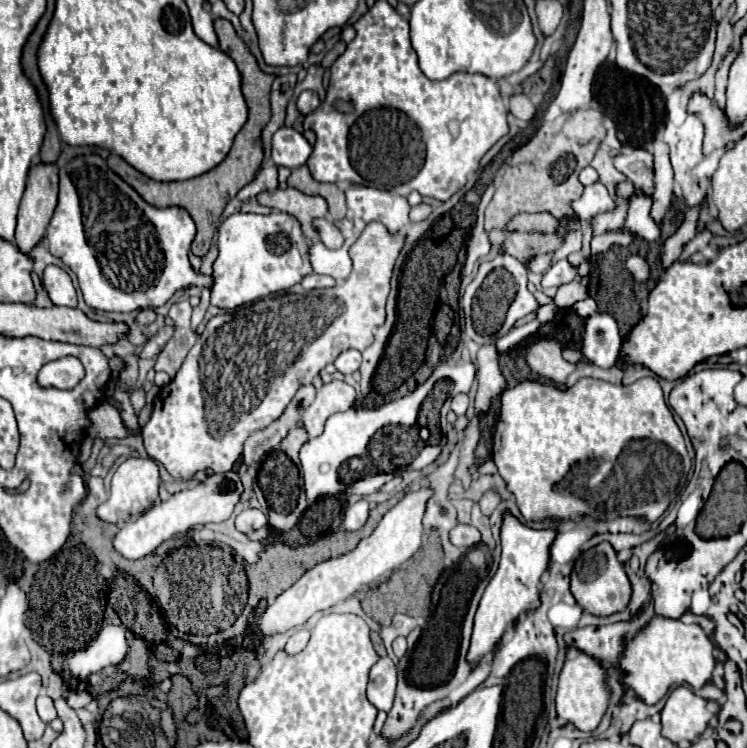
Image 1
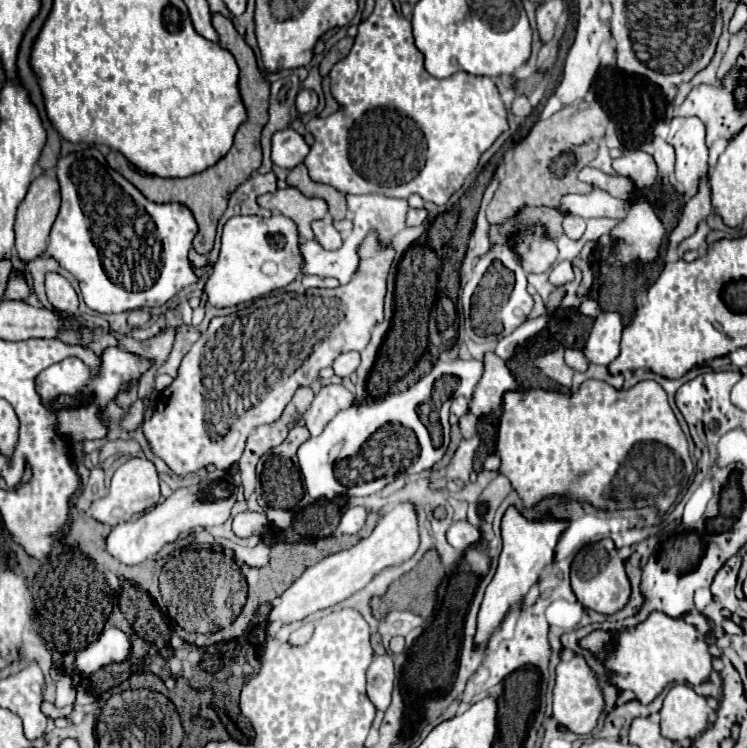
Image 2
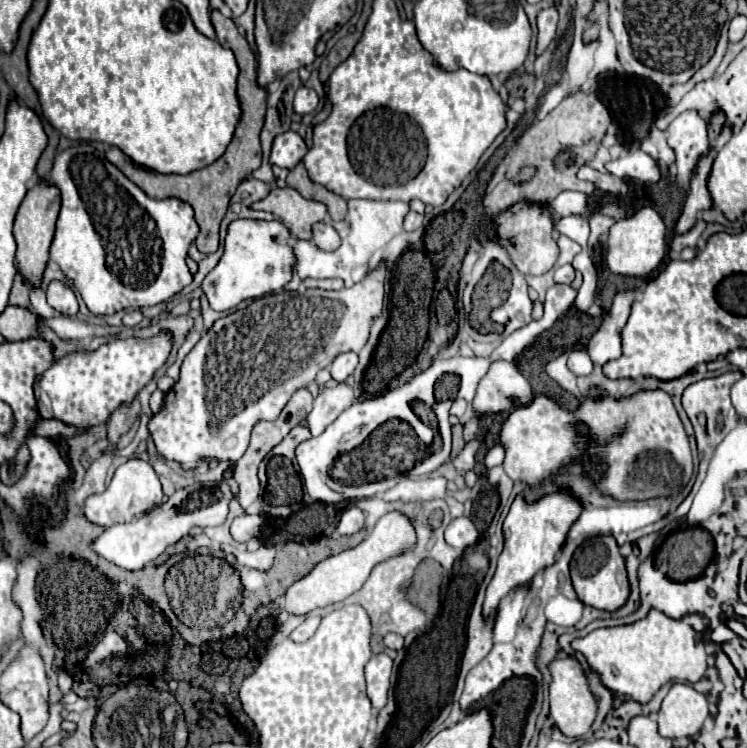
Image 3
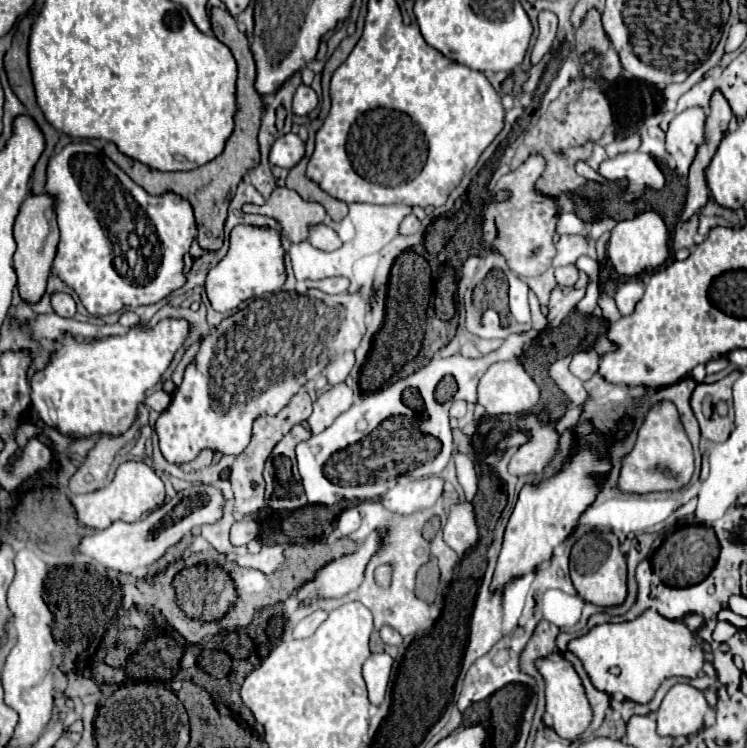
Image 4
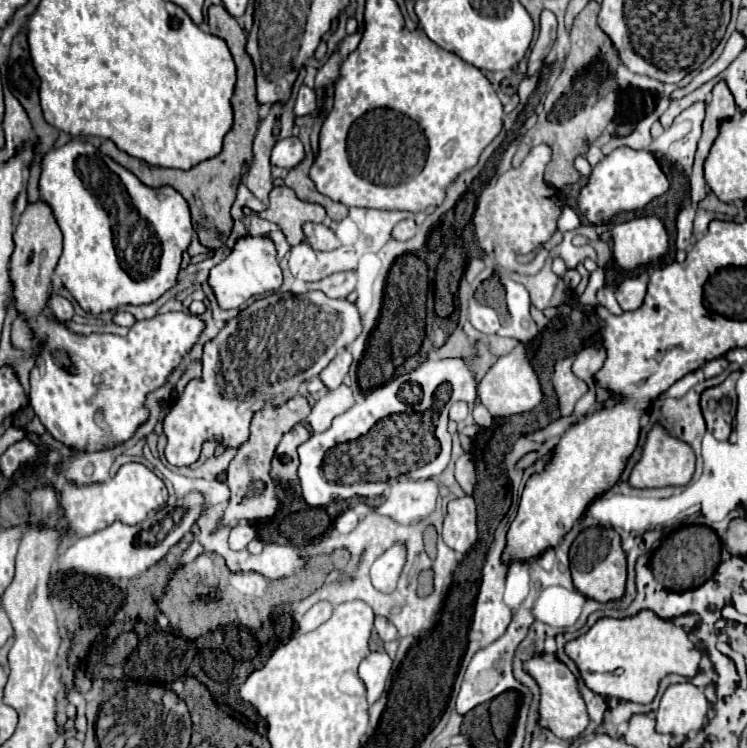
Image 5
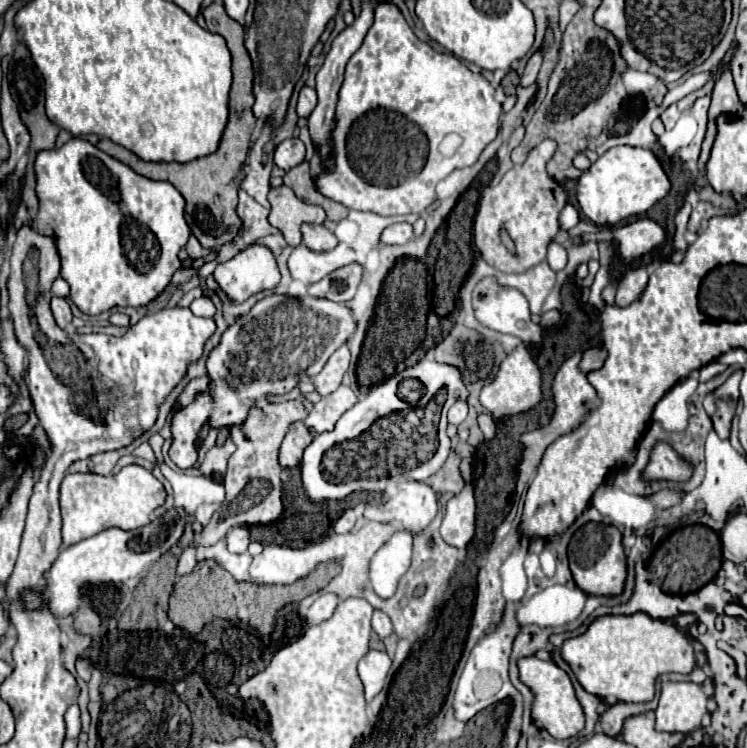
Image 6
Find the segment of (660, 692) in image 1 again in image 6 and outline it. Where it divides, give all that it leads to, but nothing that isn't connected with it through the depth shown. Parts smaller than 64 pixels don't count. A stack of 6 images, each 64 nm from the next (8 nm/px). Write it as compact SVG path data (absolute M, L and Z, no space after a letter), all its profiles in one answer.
M632 614L632 616L600 616L596 618L588 630L576 638L568 638L560 650L562 658L568 662L570 670L582 684L582 688L598 698L616 698L620 702L650 702L654 698L654 682L660 674L680 672L688 674L696 666L694 650L684 634L672 622L654 620L648 614Z

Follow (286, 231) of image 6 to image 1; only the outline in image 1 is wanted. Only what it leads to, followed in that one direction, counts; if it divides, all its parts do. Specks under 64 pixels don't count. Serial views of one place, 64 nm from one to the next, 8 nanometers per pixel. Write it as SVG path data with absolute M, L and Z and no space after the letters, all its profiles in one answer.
M286 188L286 190L276 190L276 192L262 192L258 196L258 202L262 206L292 214L300 226L302 232L308 240L316 240L316 230L312 226L314 218L320 218L328 212L328 204L322 196L306 196L296 188Z

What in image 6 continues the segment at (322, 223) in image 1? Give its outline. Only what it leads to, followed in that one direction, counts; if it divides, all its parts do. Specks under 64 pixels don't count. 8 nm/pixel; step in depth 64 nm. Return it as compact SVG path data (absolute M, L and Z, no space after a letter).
M304 224L302 226L302 244L306 248L310 248L312 252L326 252L326 250L332 250L338 244L338 240L322 224Z

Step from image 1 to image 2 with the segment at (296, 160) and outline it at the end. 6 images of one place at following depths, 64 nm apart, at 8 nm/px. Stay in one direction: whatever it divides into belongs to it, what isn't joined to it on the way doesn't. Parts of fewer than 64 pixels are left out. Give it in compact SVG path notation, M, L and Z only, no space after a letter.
M292 128L280 130L274 134L272 138L272 162L280 168L294 168L298 166L306 154L308 154L308 144L304 142L304 138L294 132Z

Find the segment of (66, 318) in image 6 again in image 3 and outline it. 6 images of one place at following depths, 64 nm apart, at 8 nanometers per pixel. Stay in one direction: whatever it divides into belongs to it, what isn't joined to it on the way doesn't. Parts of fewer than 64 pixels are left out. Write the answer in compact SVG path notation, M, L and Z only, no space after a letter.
M54 280L54 282L50 282L46 294L48 294L48 304L54 310L58 310L60 314L66 314L66 316L76 316L78 300L76 300L74 292L68 286L64 286L62 282Z

